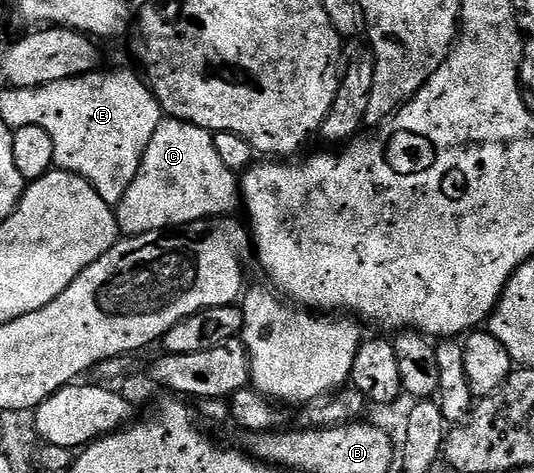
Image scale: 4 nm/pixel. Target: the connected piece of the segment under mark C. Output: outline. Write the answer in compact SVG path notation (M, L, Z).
M167 117L156 128L144 152L144 160L136 172L136 180L132 180L128 192L124 192L124 196L116 203L116 213L119 229L125 235L134 237L150 231L166 230L192 222L230 216L235 213L234 209L237 206L239 209L240 178L220 158L220 152L216 150L214 143L214 134L191 122Z

